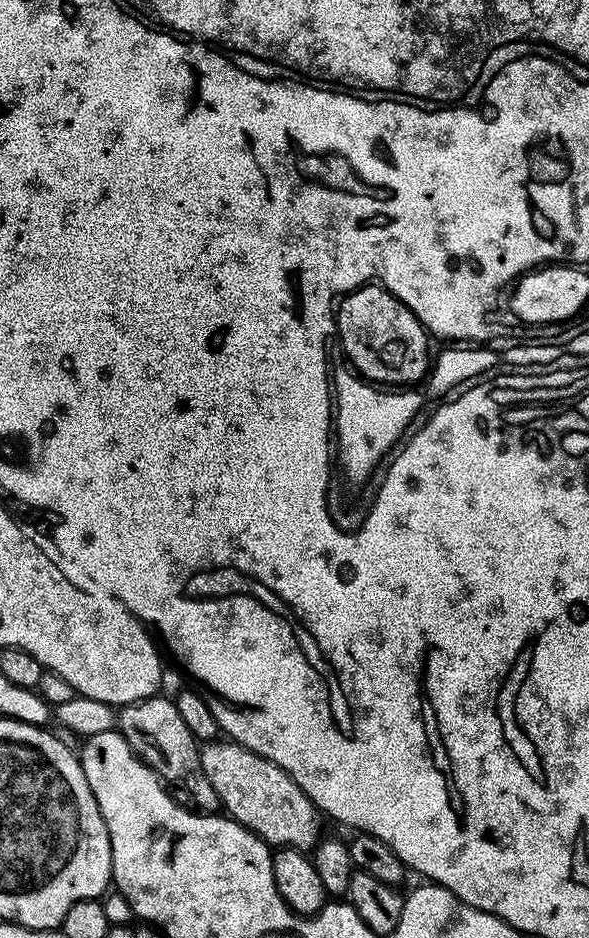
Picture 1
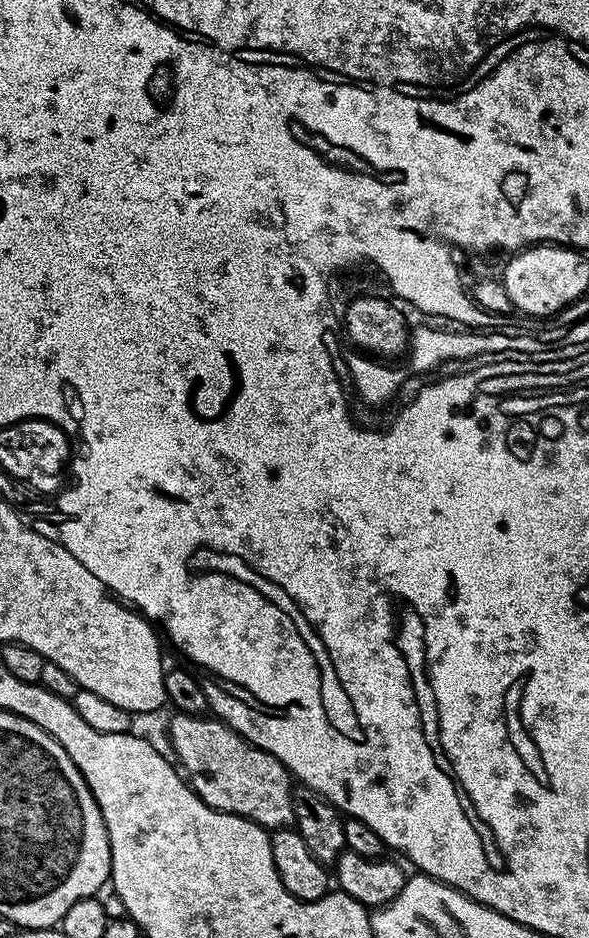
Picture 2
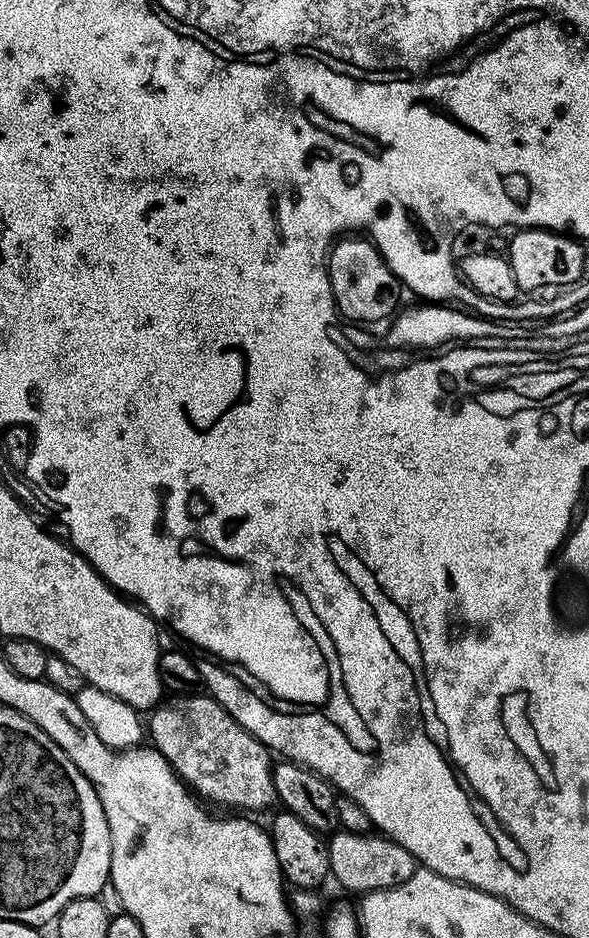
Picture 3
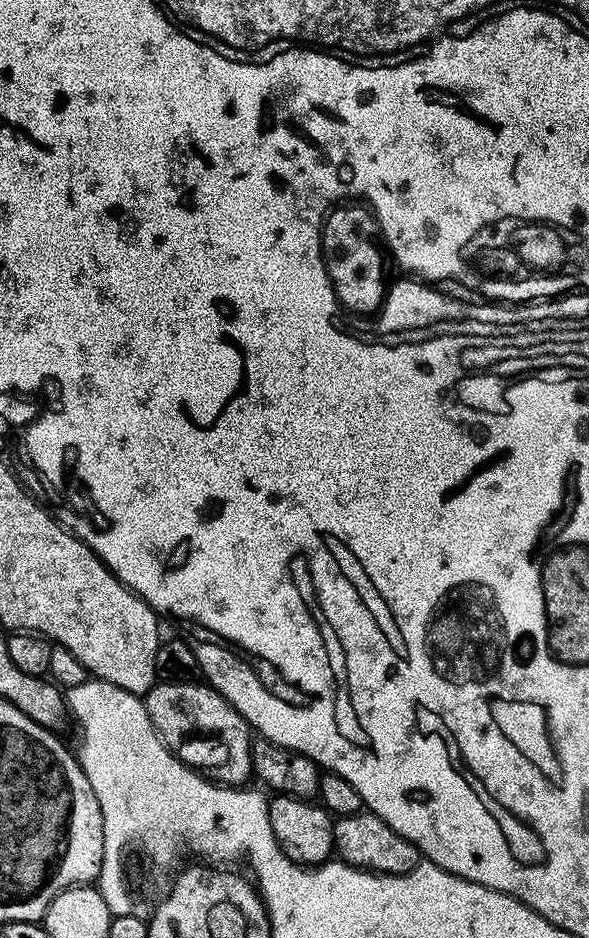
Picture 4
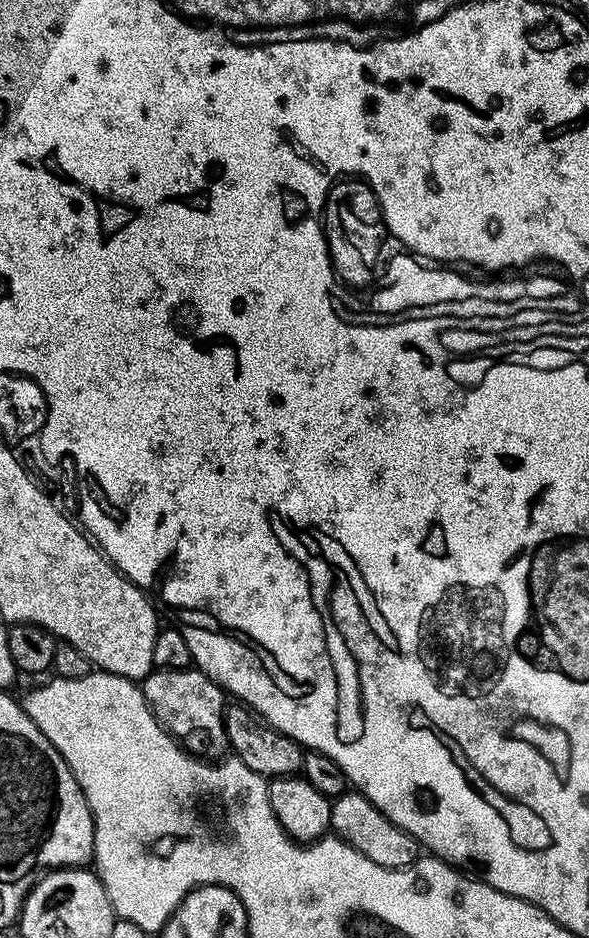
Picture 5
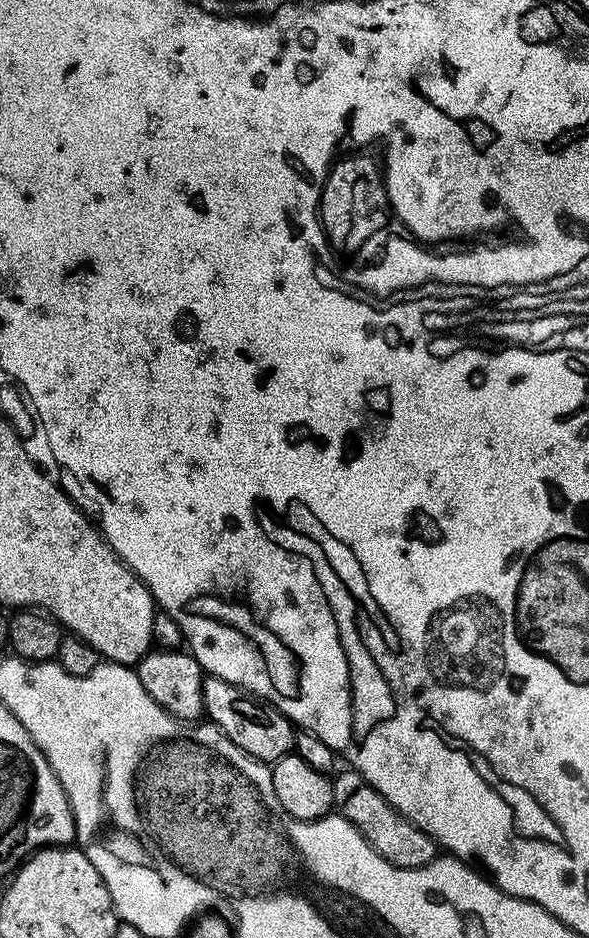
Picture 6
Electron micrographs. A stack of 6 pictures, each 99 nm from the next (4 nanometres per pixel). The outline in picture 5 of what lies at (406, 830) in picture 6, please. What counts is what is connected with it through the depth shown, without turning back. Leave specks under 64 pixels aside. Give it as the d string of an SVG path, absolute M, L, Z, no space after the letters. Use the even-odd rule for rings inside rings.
M347 790L332 800L331 831L339 839L345 840L358 854L370 858L383 868L410 868L421 855L421 845L406 830L394 826L374 802L370 802L359 790ZM420 852L420 853L419 853Z

